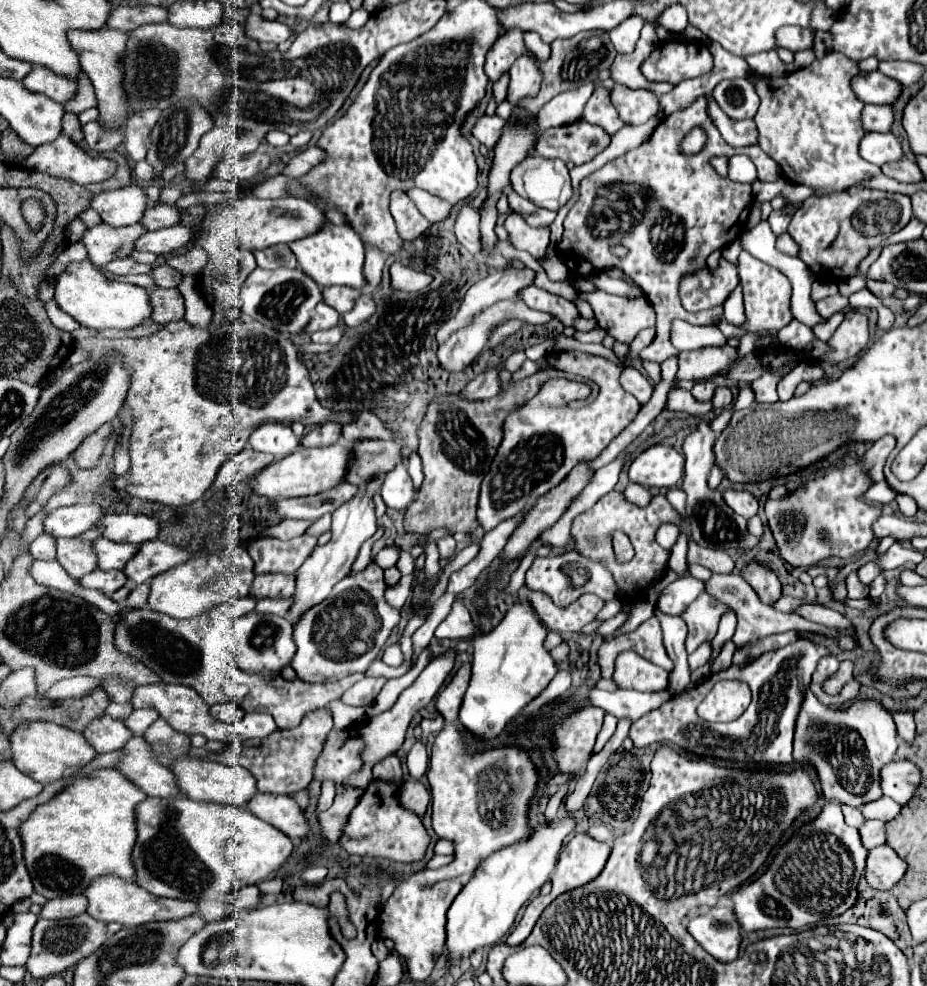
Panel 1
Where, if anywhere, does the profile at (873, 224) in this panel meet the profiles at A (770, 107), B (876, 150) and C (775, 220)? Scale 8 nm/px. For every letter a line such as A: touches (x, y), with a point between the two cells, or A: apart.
A: touches (836, 192)
B: apart
C: touches (788, 224)

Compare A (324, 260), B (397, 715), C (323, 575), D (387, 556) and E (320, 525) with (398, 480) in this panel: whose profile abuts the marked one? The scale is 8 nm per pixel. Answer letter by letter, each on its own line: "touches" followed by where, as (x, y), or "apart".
A: apart
B: apart
C: touches (382, 483)
D: apart
E: apart

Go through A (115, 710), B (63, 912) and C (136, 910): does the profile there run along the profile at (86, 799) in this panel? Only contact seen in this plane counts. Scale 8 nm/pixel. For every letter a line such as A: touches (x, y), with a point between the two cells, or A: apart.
A: apart
B: touches (66, 895)
C: touches (106, 874)

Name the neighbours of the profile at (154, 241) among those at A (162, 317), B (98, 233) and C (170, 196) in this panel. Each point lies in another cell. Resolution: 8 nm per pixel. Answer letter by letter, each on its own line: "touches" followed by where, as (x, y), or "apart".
A: apart
B: touches (137, 238)
C: apart

